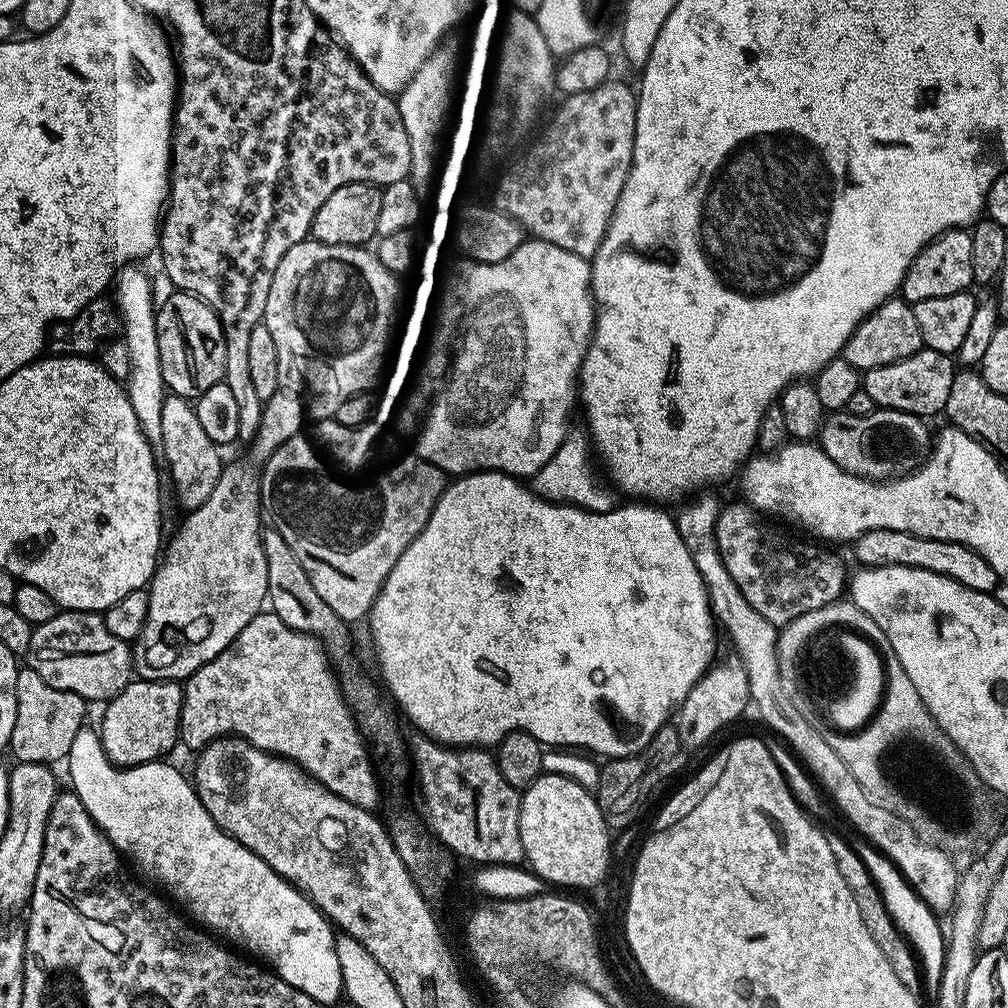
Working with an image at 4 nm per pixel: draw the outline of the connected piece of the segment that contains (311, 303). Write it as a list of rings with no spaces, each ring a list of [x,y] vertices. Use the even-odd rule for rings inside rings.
[[[309,238],[298,242],[298,246],[286,250],[282,262],[278,262],[278,270],[274,270],[274,282],[270,282],[271,298],[266,302],[262,321],[266,330],[270,330],[270,334],[274,338],[274,346],[278,350],[278,390],[274,390],[274,394],[270,394],[270,398],[264,401],[264,413],[262,414],[262,422],[258,426],[258,434],[254,434],[254,438],[247,445],[248,464],[225,463],[221,467],[218,482],[214,482],[214,490],[210,490],[210,498],[206,498],[206,502],[202,502],[202,506],[193,508],[187,513],[188,517],[177,530],[172,542],[169,546],[167,543],[167,546],[163,549],[162,559],[157,563],[156,570],[152,573],[151,581],[146,588],[148,594],[146,622],[142,626],[139,636],[131,645],[134,672],[139,679],[174,680],[177,682],[187,680],[206,662],[218,658],[218,654],[222,654],[222,650],[226,650],[226,646],[230,646],[230,642],[234,642],[234,638],[238,638],[238,634],[242,634],[242,630],[246,630],[246,626],[250,626],[252,619],[260,612],[265,611],[268,599],[268,583],[266,582],[266,550],[262,550],[262,523],[260,524],[262,505],[260,503],[258,470],[263,469],[264,463],[270,458],[270,454],[274,454],[274,450],[278,450],[278,446],[282,446],[290,438],[298,435],[299,432],[305,431],[309,422],[333,419],[338,406],[342,406],[342,402],[346,402],[346,398],[350,398],[359,392],[372,390],[372,387],[376,384],[376,379],[378,379],[377,384],[381,379],[386,368],[386,361],[390,356],[390,345],[394,340],[392,319],[396,316],[396,299],[400,296],[400,284],[396,281],[399,279],[397,273],[391,272],[382,264],[375,251],[367,252],[368,250],[367,247],[359,244],[330,246],[326,242],[318,242]]]

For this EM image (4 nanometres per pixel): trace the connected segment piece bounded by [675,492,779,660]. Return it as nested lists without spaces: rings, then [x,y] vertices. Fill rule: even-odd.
[[[702,492],[689,499],[688,503],[676,516],[676,525],[683,541],[691,552],[692,561],[698,567],[698,572],[702,574],[704,584],[708,590],[708,601],[712,608],[713,617],[719,625],[725,628],[731,642],[734,644],[734,652],[737,659],[743,656],[768,656],[768,652],[777,650],[778,633],[777,625],[770,623],[762,614],[756,610],[742,597],[742,592],[734,583],[734,578],[730,577],[730,572],[726,570],[725,563],[722,562],[721,552],[717,546],[717,520],[720,517],[721,501],[710,494]]]

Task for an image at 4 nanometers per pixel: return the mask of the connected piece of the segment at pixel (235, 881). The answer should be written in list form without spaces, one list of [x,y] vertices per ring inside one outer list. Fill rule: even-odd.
[[[91,726],[78,730],[66,758],[68,776],[72,779],[71,791],[76,793],[82,806],[86,806],[90,818],[94,818],[98,827],[108,835],[108,841],[121,857],[136,863],[135,871],[145,881],[153,880],[148,882],[155,885],[165,897],[175,901],[197,925],[203,926],[209,933],[225,941],[233,940],[228,942],[245,953],[253,952],[248,953],[253,957],[261,956],[256,957],[261,961],[269,960],[264,962],[270,965],[271,971],[290,982],[290,986],[310,994],[310,998],[314,998],[321,1006],[341,999],[344,979],[336,953],[334,928],[328,917],[295,884],[266,866],[258,854],[223,832],[218,822],[210,818],[206,806],[202,806],[193,781],[185,773],[184,777],[174,765],[164,763],[168,762],[135,764],[133,768],[113,764],[104,753],[99,731]]]

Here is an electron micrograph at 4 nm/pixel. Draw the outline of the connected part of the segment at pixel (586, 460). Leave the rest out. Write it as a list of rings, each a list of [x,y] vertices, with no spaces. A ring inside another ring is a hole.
[[[572,430],[562,442],[562,446],[558,446],[558,450],[554,450],[554,458],[550,458],[550,462],[546,462],[546,466],[542,466],[542,470],[538,470],[535,476],[531,477],[530,487],[544,500],[555,504],[569,504],[591,512],[608,512],[611,508],[617,507],[617,493],[605,483],[598,468],[598,473],[596,473],[595,467],[597,468],[594,463],[594,449],[587,431]]]

